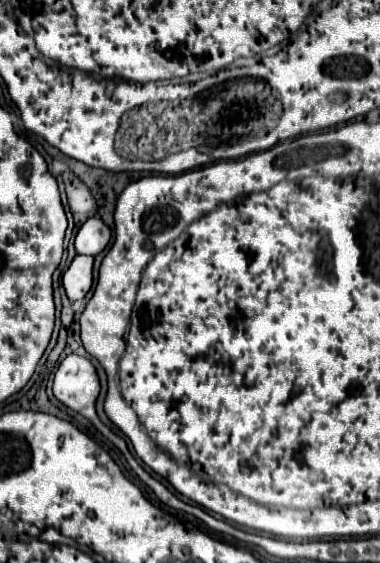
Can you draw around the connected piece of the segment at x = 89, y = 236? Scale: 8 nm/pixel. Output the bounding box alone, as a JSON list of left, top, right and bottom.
[75,218,111,256]

